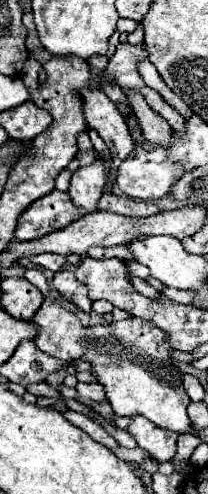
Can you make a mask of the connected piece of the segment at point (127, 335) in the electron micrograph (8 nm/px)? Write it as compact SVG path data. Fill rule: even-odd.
M48 285L38 287L44 295L44 303L34 315L34 325L38 329L36 345L58 359L66 361L86 361L92 365L92 375L106 391L106 399L110 401L116 415L142 415L150 419L154 425L186 433L190 429L190 417L186 407L190 403L188 393L182 387L164 385L160 381L160 373L182 373L172 361L172 347L168 345L168 333L152 325L150 321L142 321L138 317L130 317L126 321L114 321L94 327L84 327L82 321L68 309L60 305L56 297L48 291Z

